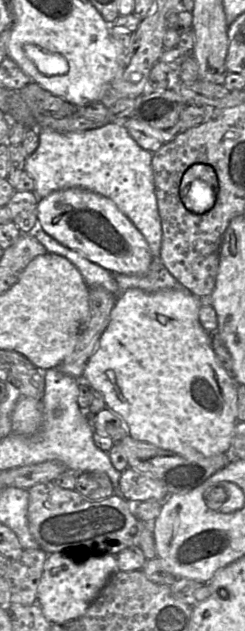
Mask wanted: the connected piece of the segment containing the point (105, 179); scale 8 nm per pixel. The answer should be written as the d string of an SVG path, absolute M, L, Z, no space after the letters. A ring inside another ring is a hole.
M107 123L99 128L80 132L59 133L48 127L36 127L39 135L37 149L25 158L24 171L33 179L35 195L46 197L53 191L68 188L82 188L111 199L130 219L133 225L145 238L153 259L148 271L142 275L113 274L119 293L131 288L155 292L161 289L185 289L166 269L159 258L162 242L162 226L155 195L152 169L153 153L141 148L130 136L122 123Z

